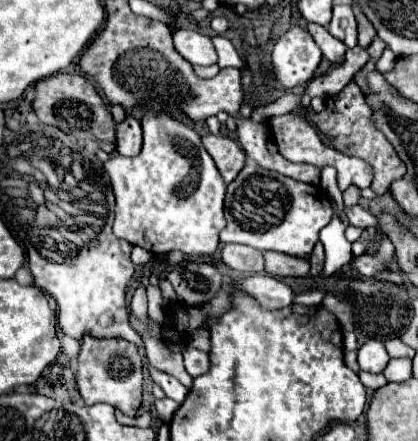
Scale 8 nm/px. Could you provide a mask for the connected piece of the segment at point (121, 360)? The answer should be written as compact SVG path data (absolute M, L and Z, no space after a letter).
M83 335L81 351L77 357L77 387L85 405L107 403L119 407L125 415L135 417L141 405L141 383L143 383L143 361L135 343L125 341L123 337L91 337Z

